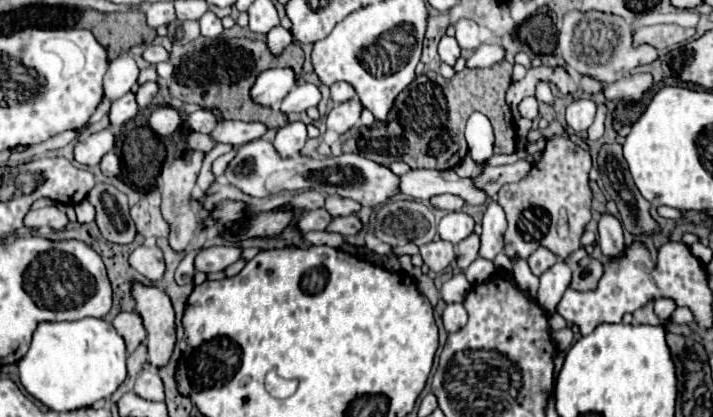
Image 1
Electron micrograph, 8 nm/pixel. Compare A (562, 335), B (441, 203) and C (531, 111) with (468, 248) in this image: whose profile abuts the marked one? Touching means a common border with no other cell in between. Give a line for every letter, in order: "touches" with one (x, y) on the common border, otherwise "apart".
A: apart
B: apart
C: apart

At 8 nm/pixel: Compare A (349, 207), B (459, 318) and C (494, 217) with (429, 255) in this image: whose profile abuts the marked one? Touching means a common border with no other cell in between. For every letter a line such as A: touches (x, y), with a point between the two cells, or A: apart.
A: apart
B: apart
C: apart

